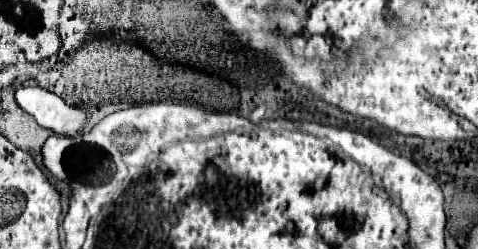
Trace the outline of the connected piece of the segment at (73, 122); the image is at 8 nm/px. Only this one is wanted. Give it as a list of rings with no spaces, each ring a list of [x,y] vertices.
[[[42,87],[18,89],[16,101],[26,113],[30,113],[36,119],[38,125],[58,135],[76,135],[88,121],[88,111],[68,105],[62,97]]]

